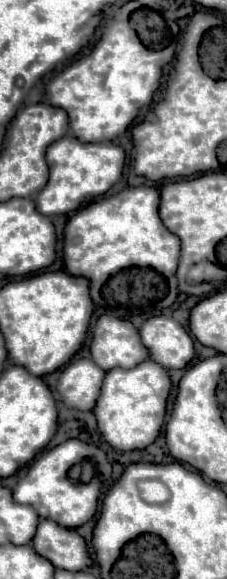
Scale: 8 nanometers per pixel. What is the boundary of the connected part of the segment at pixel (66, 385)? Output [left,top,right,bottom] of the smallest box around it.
[58,359,106,411]

